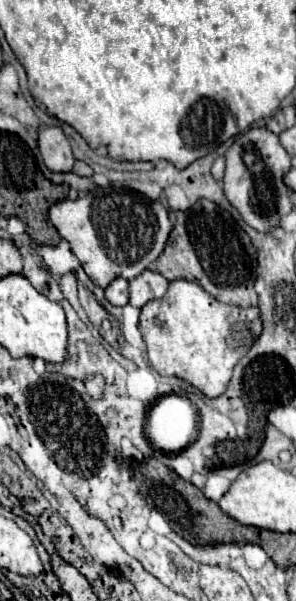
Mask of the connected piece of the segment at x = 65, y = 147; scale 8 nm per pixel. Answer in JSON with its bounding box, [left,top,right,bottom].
[38,126,74,172]

